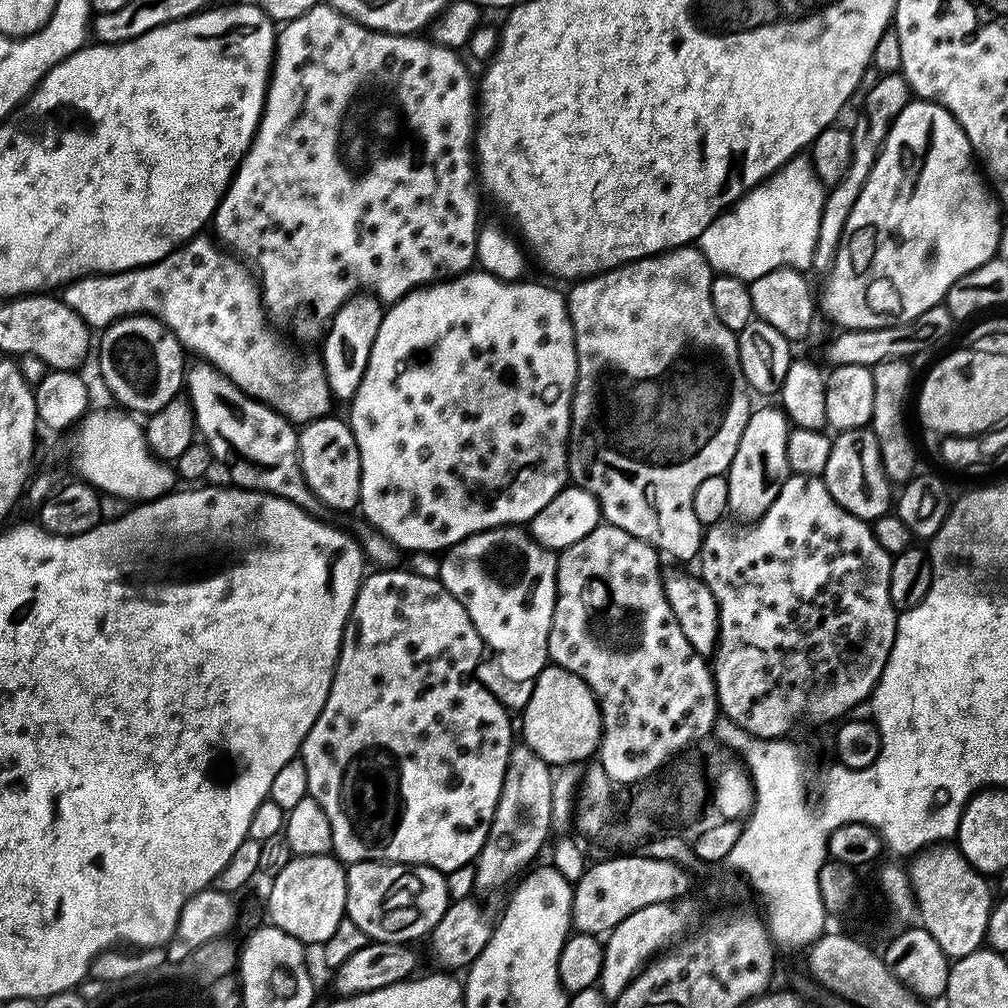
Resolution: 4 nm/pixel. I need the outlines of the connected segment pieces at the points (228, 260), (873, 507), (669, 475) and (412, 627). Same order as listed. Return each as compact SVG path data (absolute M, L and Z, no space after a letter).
M204 238L189 240L155 264L145 264L142 268L131 268L125 272L81 276L71 284L63 285L64 304L70 306L70 310L74 310L74 314L78 314L78 318L82 318L93 330L103 330L115 320L123 320L125 316L155 316L179 338L189 353L197 352L200 355L197 357L222 370L246 395L268 404L274 411L291 420L293 425L303 426L329 415L333 411L334 397L321 357L312 356L299 364L295 354L283 348L276 341L275 334L268 329L269 321L253 273L235 255L221 250L211 239L200 239Z
M871 427L835 433L822 479L826 490L830 490L830 498L834 498L842 510L854 514L859 520L874 522L889 515L893 507L894 485L882 466L878 438Z
M685 246L683 248L673 248L666 252L660 252L657 256L647 256L641 260L631 260L629 264L622 264L619 268L609 268L607 272L600 272L596 276L589 276L579 282L571 285L572 289L567 289L566 299L568 302L568 317L572 323L572 333L574 334L574 346L576 347L576 388L572 392L572 430L571 435L580 443L580 460L584 463L584 469L580 472L579 487L587 488L596 496L596 500L600 503L600 515L605 521L614 526L618 526L618 530L626 530L626 534L634 534L634 538L642 538L642 542L652 545L657 553L663 554L665 557L673 556L676 560L692 560L695 561L700 555L700 546L704 542L705 525L698 522L698 514L694 514L694 490L698 490L698 485L706 482L706 478L714 478L715 476L723 476L728 471L730 462L734 462L734 454L738 450L738 442L742 442L742 430L746 430L746 422L752 417L754 411L753 393L748 387L744 371L742 370L742 362L740 361L740 341L737 333L731 332L718 318L718 314L714 314L714 302L710 302L710 286L712 285L712 277L714 273L708 260L701 254L699 247Z
M372 570L360 583L350 617L350 628L356 631L356 637L353 640L352 637L345 638L340 643L340 657L336 663L336 673L332 676L326 706L322 706L322 714L318 714L314 726L310 726L298 756L306 766L309 796L316 799L318 806L326 810L326 818L330 818L332 852L337 860L345 865L363 860L382 860L389 864L425 864L449 874L471 865L485 844L492 821L492 811L488 809L488 796L492 792L488 790L496 790L498 782L504 781L500 776L500 772L505 772L502 769L502 758L504 754L509 754L506 746L513 746L514 736L505 708L496 701L490 689L483 688L472 677L472 671L480 664L480 651L485 651L486 645L462 602L458 602L458 598L454 598L454 594L450 594L450 590L446 590L439 579L432 577L431 580L416 572L400 571Z

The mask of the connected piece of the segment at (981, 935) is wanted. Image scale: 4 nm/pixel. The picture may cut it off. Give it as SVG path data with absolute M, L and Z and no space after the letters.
M935 844L921 849L908 866L909 884L912 887L916 911L920 914L921 927L927 929L931 937L938 942L949 959L957 960L966 954L979 951L987 935L989 914L992 909L992 900L981 890L987 880L981 873L972 867L960 850L951 844Z

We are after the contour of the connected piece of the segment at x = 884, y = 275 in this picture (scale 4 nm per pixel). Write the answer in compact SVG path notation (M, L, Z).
M909 99L902 114L894 118L886 134L886 142L878 154L878 162L874 162L874 170L870 170L870 178L866 178L866 186L862 186L862 194L858 194L858 202L854 202L854 210L850 210L850 218L846 218L846 230L840 239L840 249L834 258L832 267L826 273L828 281L824 284L824 297L819 297L818 300L823 315L825 312L834 323L840 324L836 326L844 330L849 328L874 330L882 326L898 326L902 322L910 322L918 318L918 314L926 314L926 310L930 310L935 304L945 303L950 286L954 286L958 278L970 274L970 270L978 270L978 266L990 262L997 255L1002 231L1000 211L1002 211L1002 205L994 195L993 189L986 183L974 159L970 138L966 138L954 114L950 114L950 110L946 110L940 104L935 104L932 100Z

